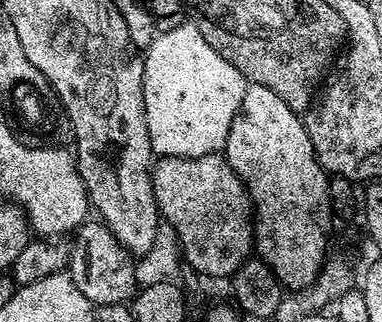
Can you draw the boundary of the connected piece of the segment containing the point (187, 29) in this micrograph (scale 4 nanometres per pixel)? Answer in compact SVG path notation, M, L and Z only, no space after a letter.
M185 23L174 27L174 31L157 33L154 43L143 54L144 59L144 106L146 107L146 119L148 120L148 134L152 144L153 154L157 158L161 157L205 157L211 153L219 154L226 143L226 135L230 135L230 123L234 123L234 115L238 115L238 107L242 107L242 95L246 95L249 82L245 81L242 71L234 67L234 63L226 63L206 39L198 31L195 23Z

